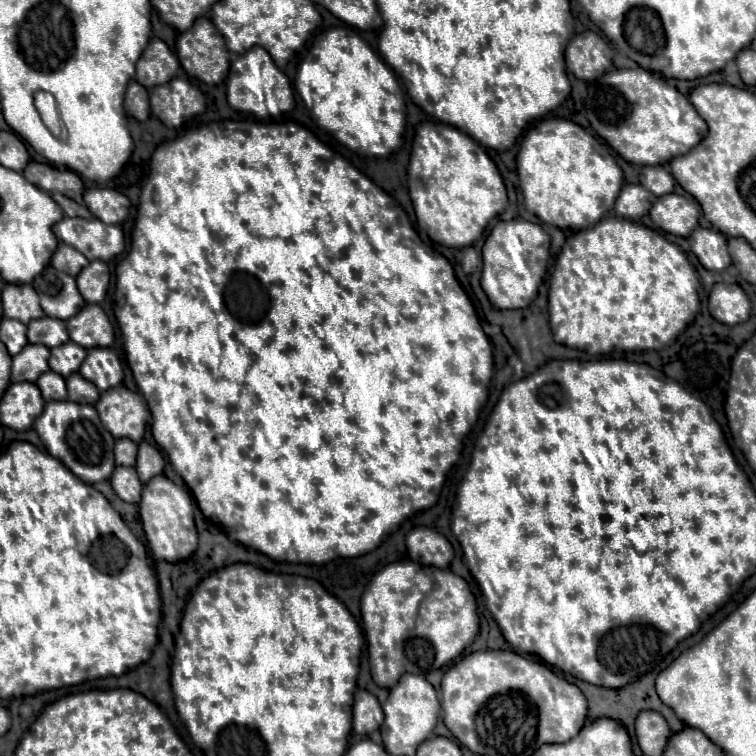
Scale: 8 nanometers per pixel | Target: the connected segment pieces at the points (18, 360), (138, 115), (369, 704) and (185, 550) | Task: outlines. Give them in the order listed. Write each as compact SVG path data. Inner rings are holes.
M26 344L20 354L12 358L12 380L14 382L36 382L40 374L48 372L50 350L42 344Z
M130 80L126 96L124 96L124 108L126 112L136 118L136 120L146 120L150 116L150 108L148 108L148 90L138 84L136 80Z
M358 690L354 696L354 722L352 722L354 732L370 734L378 730L382 722L384 722L384 714L378 700L370 692Z
M164 474L154 476L148 484L144 484L140 500L140 520L154 558L176 562L188 558L196 550L198 532L192 518L192 496L184 488L168 480Z

